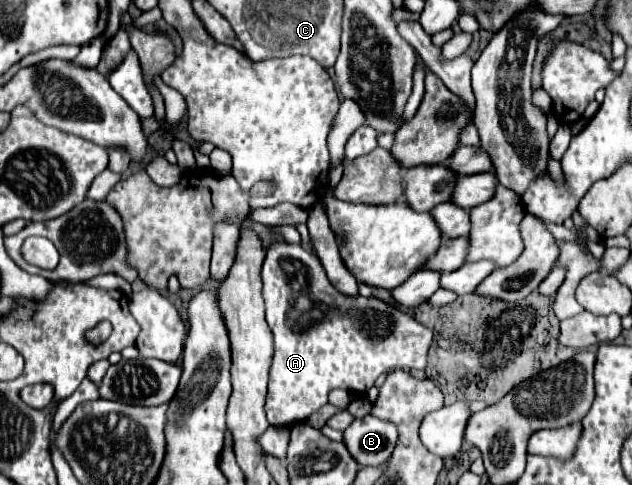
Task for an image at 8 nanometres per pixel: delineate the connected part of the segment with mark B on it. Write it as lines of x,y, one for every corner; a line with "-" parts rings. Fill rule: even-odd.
366,415
354,419
344,431
344,445
360,467
376,467
390,459
396,447
398,431
394,423

